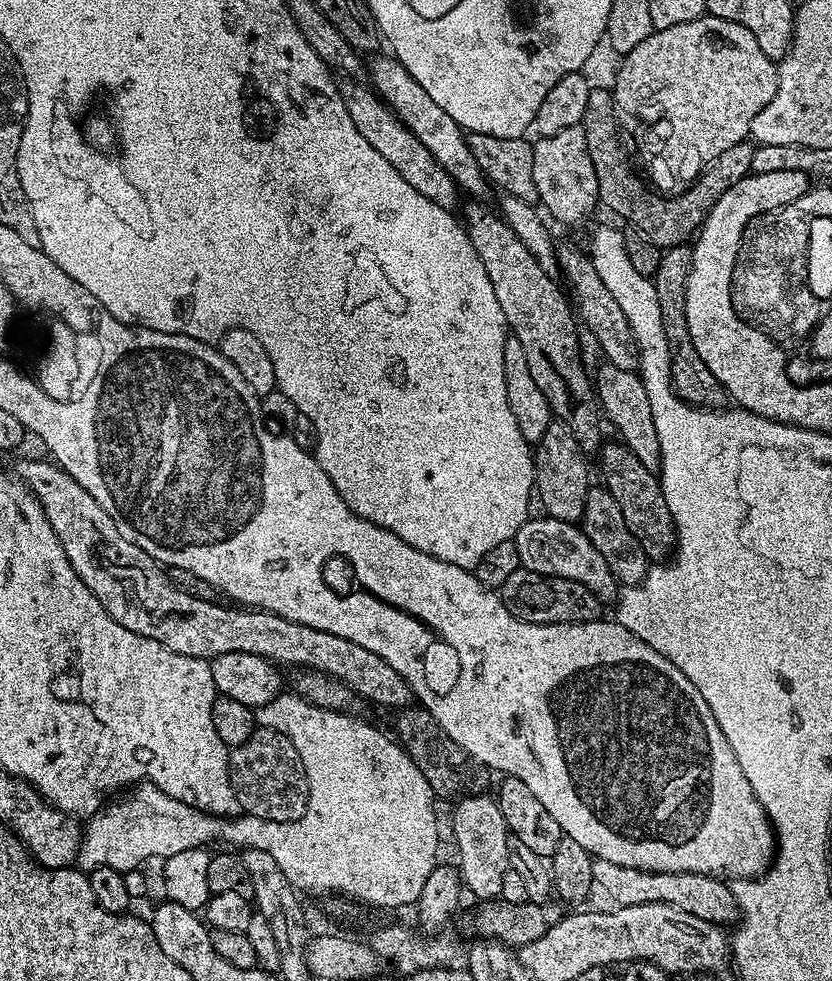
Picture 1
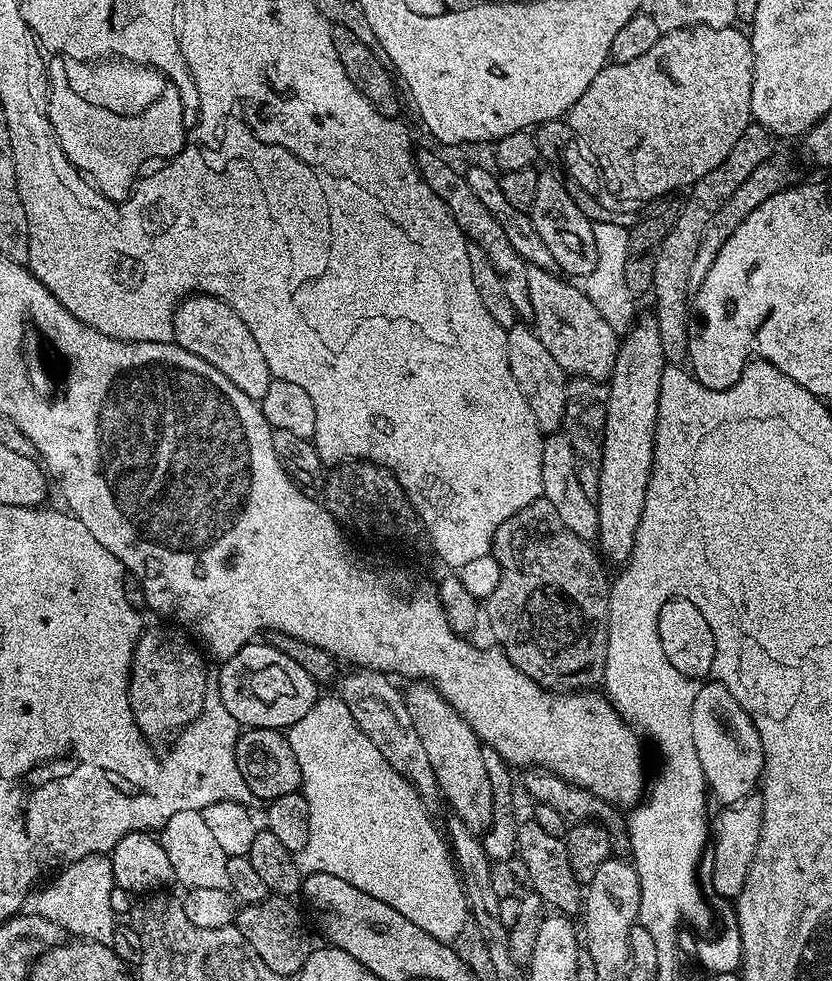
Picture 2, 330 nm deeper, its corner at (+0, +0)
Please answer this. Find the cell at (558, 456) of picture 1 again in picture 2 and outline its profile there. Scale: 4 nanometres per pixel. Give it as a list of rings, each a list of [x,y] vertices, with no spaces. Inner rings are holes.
[[[517,322],[507,329],[504,358],[510,362],[510,374],[514,382],[518,382],[518,390],[522,390],[526,406],[530,406],[530,414],[534,414],[534,422],[538,422],[541,433],[561,431],[566,408],[564,390],[566,374],[562,366],[554,362],[550,350],[542,346],[535,331],[527,323]]]

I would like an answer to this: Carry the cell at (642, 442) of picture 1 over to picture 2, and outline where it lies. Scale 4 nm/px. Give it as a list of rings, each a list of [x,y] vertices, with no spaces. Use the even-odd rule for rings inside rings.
[[[529,267],[526,274],[526,290],[530,290],[531,327],[542,346],[550,350],[554,362],[562,366],[565,374],[607,381],[616,361],[617,329],[612,328],[610,322],[606,322],[606,318],[602,318],[594,302],[590,302],[590,298],[584,295],[583,287],[576,285],[575,288],[572,284],[575,283],[569,282],[555,271]]]

